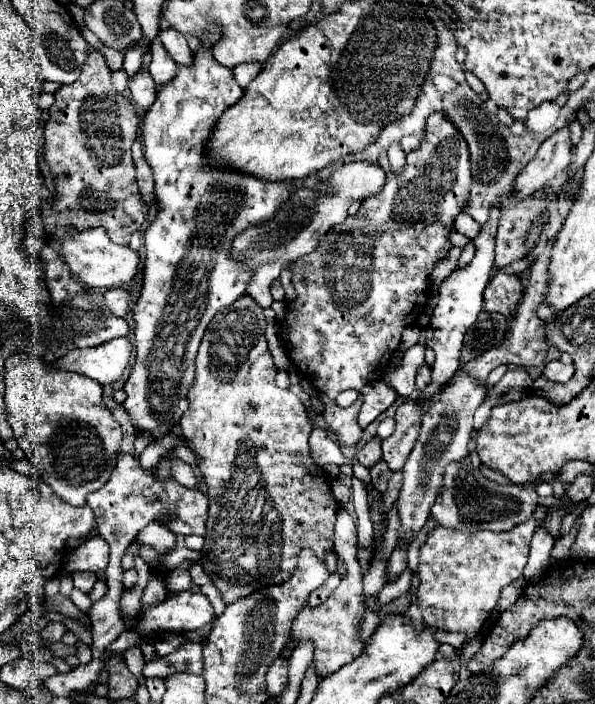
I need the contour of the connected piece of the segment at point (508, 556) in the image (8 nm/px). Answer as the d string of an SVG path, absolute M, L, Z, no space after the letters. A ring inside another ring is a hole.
M552 515L552 519L546 519L542 523L536 523L534 519L528 519L526 523L520 523L512 531L478 531L478 533L460 533L444 527L436 527L428 533L426 543L420 547L420 567L418 567L418 607L422 611L424 623L432 627L440 627L448 633L460 631L464 633L464 645L460 649L454 649L460 653L468 643L472 643L484 623L488 621L490 613L494 611L500 591L522 577L528 553L530 553L530 541L536 527L546 527L550 533L558 533L562 517Z

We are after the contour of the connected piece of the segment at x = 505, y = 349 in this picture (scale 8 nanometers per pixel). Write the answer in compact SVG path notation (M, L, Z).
M537 258L530 267L530 277L528 277L528 281L526 281L524 299L522 299L520 307L516 309L516 317L512 319L512 325L510 325L508 331L506 331L506 339L504 339L500 345L484 351L478 359L470 361L470 363L468 363L464 369L460 369L460 371L466 371L468 375L474 375L476 379L486 381L488 373L490 373L492 369L496 369L498 365L512 365L512 363L514 363L514 365L540 365L540 363L546 361L546 349L548 349L548 345L546 345L546 341L544 341L544 321L536 315L536 309L538 309L538 305L542 303L542 295L546 295L548 265L549 259Z

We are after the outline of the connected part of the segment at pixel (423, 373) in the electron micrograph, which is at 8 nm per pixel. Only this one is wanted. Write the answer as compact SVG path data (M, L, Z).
M422 365L420 369L418 369L418 375L416 375L416 389L418 391L424 391L428 385L430 385L430 367L428 365Z

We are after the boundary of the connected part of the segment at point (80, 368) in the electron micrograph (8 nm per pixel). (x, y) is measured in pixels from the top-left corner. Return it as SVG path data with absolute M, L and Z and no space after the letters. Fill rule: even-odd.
M118 337L92 349L72 349L68 355L56 361L56 367L82 373L102 385L112 385L128 367L131 353L132 345L128 337Z

